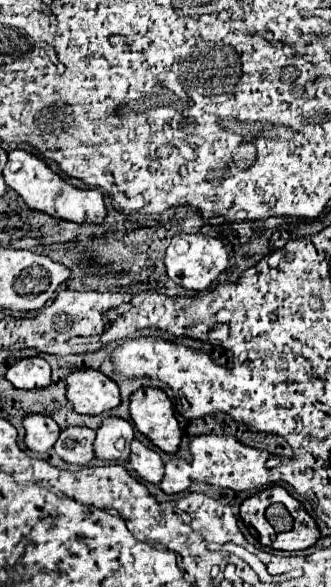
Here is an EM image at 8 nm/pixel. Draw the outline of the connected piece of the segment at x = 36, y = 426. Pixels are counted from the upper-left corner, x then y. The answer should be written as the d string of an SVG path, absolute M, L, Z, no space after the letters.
M29 415L25 417L23 427L27 431L25 445L35 453L45 453L51 449L61 433L61 427L47 415Z

